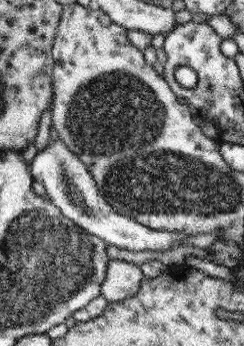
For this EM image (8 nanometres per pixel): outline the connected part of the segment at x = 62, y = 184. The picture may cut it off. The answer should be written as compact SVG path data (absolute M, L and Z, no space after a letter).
M60 137L52 140L45 149L39 151L33 158L32 177L44 185L47 198L60 208L63 216L71 219L78 227L90 235L99 236L108 246L129 251L160 251L165 252L182 243L195 244L195 238L190 238L177 231L156 231L141 224L139 220L122 215L107 202L95 182L87 164L68 149Z

